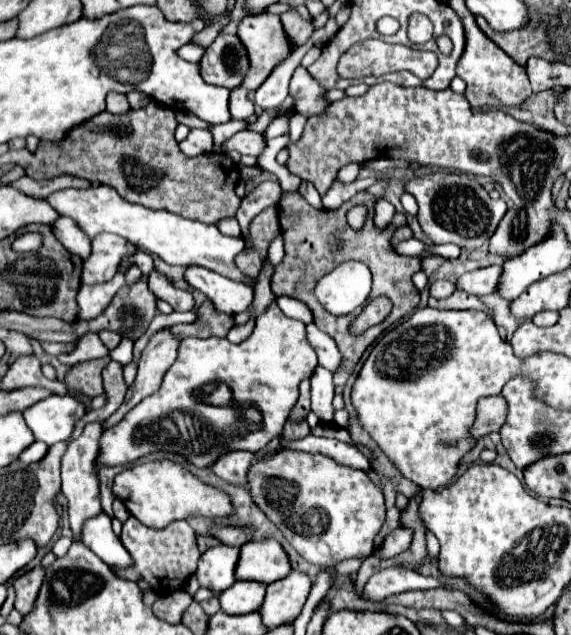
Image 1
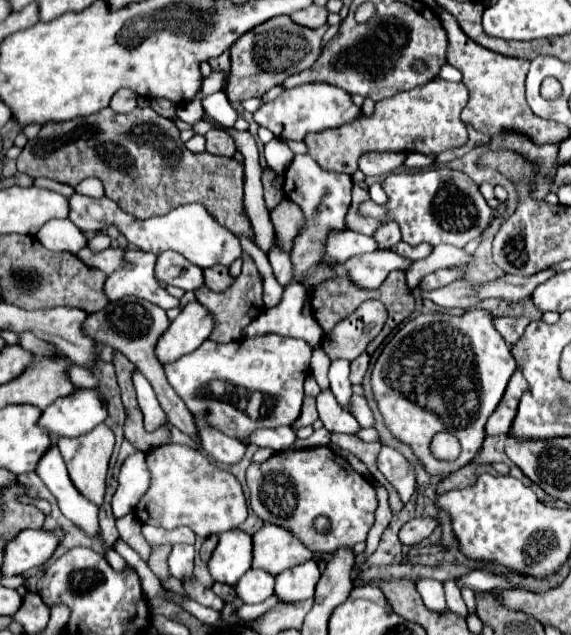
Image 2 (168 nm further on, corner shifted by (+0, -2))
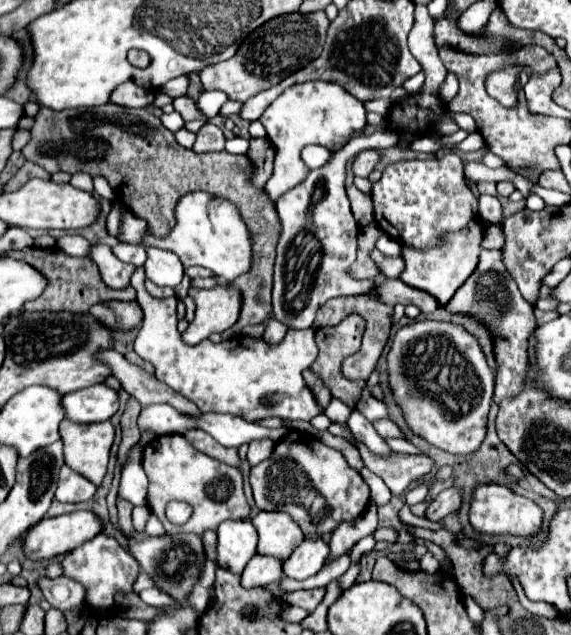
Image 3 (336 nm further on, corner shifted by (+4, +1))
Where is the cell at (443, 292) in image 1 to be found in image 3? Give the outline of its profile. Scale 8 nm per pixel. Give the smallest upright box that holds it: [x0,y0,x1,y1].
[400,217,484,305]

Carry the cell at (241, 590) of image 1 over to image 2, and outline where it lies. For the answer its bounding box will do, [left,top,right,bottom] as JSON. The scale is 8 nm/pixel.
[236,568,274,604]

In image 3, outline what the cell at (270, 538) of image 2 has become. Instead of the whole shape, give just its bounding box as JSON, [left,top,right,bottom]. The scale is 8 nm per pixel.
[252,511,304,559]

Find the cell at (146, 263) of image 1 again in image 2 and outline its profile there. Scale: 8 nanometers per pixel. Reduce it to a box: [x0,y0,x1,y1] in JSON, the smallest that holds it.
[78,248,128,276]

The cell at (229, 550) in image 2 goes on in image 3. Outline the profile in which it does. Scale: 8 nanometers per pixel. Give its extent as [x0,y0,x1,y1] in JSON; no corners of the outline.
[218,521,258,573]

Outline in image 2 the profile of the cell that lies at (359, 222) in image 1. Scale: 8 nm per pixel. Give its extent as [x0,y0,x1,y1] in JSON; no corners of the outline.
[358,168,492,248]

